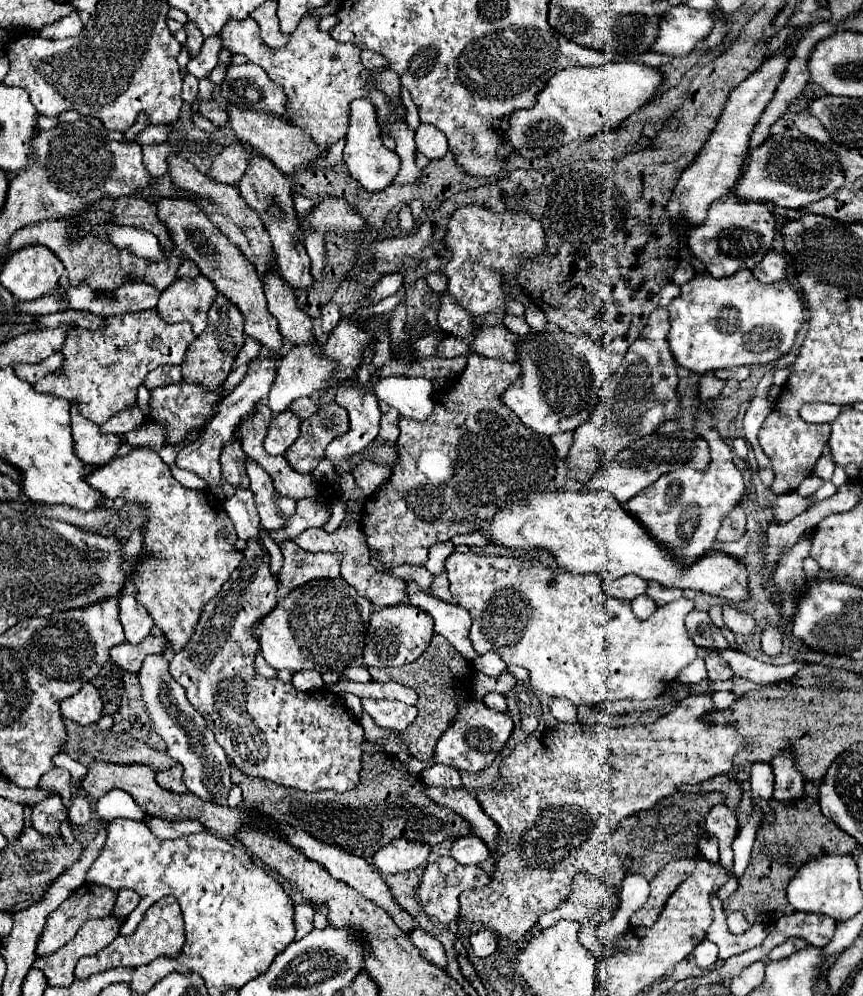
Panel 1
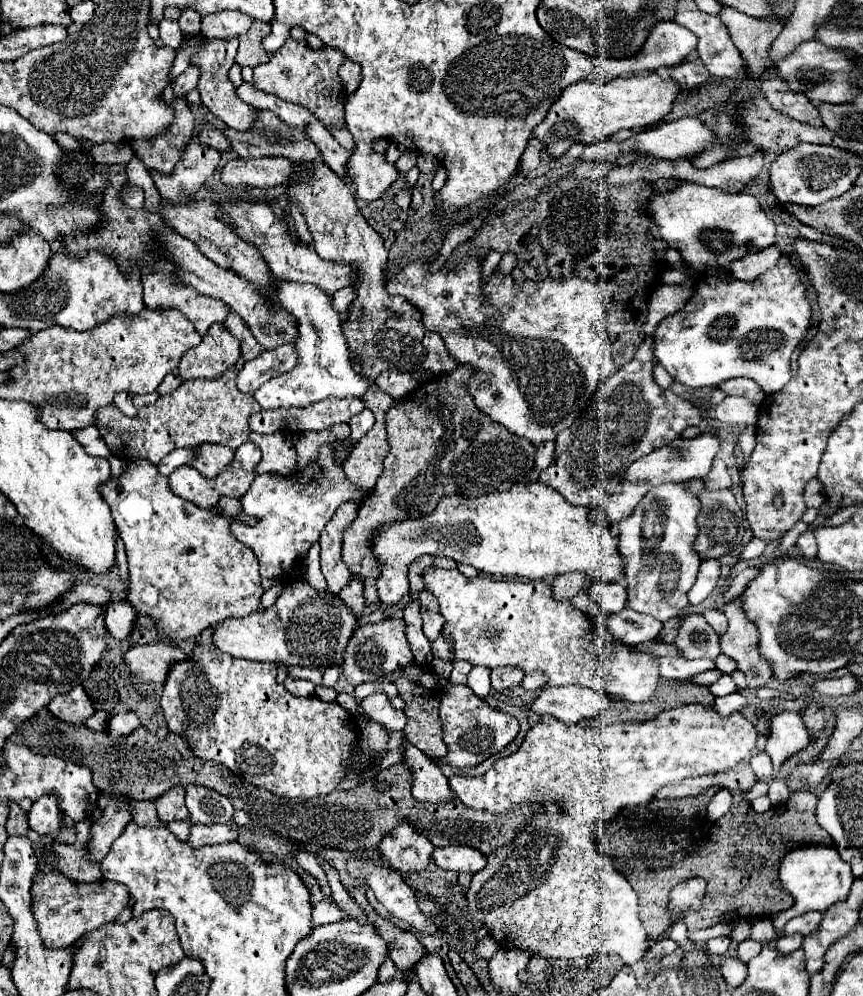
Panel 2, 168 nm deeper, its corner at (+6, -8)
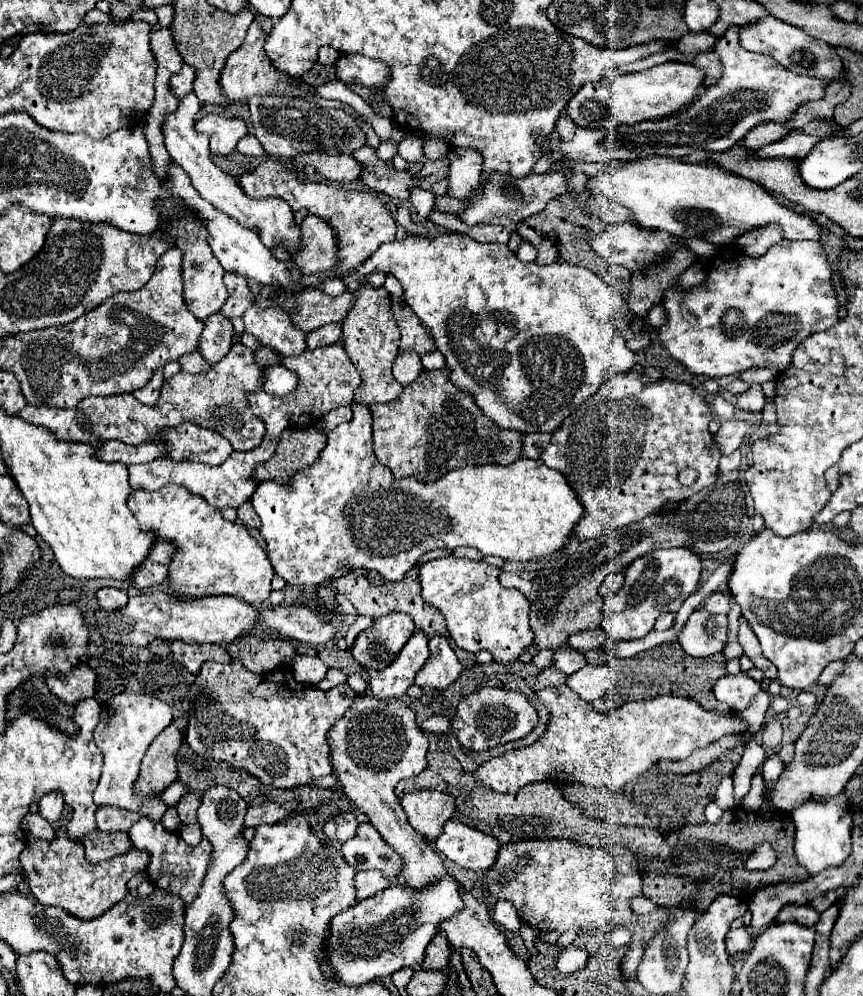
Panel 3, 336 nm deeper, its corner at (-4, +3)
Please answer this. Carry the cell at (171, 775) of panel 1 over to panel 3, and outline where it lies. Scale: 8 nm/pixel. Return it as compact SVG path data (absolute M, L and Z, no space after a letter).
M191 792L191 794L185 794L179 804L177 804L177 812L179 812L179 818L183 824L195 824L197 822L197 808L201 804L201 796Z

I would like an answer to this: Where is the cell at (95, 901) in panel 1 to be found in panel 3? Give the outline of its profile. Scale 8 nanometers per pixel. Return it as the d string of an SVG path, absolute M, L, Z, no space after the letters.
M67 836L55 838L53 842L35 840L29 842L19 856L21 868L27 874L31 894L45 906L59 906L77 918L97 918L113 904L127 896L127 882L137 872L147 868L149 856L143 850L131 850L123 856L115 856L101 864L91 864L85 860L83 844Z

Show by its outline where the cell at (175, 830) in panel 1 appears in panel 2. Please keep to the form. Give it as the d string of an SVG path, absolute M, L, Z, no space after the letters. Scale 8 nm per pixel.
M191 825L189 839L185 841L189 847L217 845L237 839L237 829L229 829L229 825Z

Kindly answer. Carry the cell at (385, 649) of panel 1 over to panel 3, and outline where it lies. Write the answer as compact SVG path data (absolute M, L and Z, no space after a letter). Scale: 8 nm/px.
M387 614L357 636L351 654L361 666L383 670L397 658L413 632L415 626L407 614Z

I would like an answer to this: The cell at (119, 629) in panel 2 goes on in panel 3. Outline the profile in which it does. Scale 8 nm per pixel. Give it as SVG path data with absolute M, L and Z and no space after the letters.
M101 588L95 592L95 598L105 610L117 610L127 604L127 592L119 588Z

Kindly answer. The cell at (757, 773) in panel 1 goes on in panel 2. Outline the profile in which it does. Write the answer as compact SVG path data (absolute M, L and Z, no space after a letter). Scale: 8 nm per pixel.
M763 753L763 755L751 757L749 765L751 765L751 769L753 769L753 773L755 773L755 777L757 777L759 781L769 781L769 779L773 777L773 765L771 765L771 759L769 759L765 753Z

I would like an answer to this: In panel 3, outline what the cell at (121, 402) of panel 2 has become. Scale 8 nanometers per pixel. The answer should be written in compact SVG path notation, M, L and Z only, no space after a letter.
M163 368L155 370L155 374L151 376L151 380L149 380L143 388L139 388L139 390L133 392L135 398L139 398L139 402L143 402L143 404L147 404L147 406L153 406L153 404L157 402L157 398L159 398L163 380L165 380L165 378L163 378Z

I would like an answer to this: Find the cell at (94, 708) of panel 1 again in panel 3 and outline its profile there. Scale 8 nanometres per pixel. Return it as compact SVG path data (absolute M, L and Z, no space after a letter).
M85 664L75 666L75 670L71 674L47 676L45 682L57 698L61 698L69 704L75 704L77 700L89 698L95 694L95 670L91 670Z

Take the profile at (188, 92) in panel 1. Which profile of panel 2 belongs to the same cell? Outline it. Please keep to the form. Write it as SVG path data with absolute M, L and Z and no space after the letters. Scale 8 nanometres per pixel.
M263 111L263 117L257 119L257 125L255 125L255 133L239 133L239 131L233 131L229 127L225 127L225 137L229 139L233 151L239 153L239 157L245 157L245 159L251 159L251 157L287 157L291 161L313 161L319 157L319 151L317 147L303 135L301 129L293 129L289 125L285 125L277 115L269 113L269 111Z

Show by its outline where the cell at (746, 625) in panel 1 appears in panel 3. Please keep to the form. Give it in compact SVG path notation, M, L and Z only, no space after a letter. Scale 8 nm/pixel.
M713 592L713 594L705 600L703 608L705 608L707 612L711 612L711 614L727 614L727 612L729 612L729 596L723 594L723 592Z

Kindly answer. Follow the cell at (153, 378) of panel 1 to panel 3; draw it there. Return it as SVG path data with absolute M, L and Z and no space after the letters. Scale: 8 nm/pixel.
M199 352L185 354L185 356L179 358L179 362L181 362L181 368L189 374L205 374L205 372L211 370L211 364L205 358L201 358Z

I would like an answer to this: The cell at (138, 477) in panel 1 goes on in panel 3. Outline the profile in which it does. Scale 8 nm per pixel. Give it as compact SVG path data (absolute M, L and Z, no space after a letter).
M169 486L155 492L133 490L129 508L143 530L155 530L159 540L177 544L177 554L169 568L169 586L175 594L203 598L227 594L249 604L265 602L271 594L273 566L257 540L239 522L227 522L219 510L203 498L187 494L181 486Z

